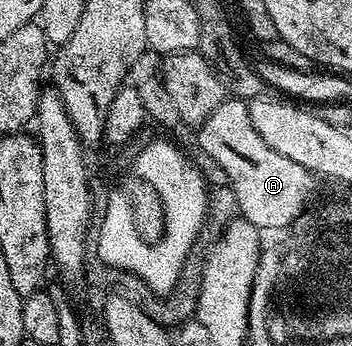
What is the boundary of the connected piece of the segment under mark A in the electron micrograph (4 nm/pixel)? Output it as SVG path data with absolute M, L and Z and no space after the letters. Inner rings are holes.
M225 97L224 102L218 104L214 112L210 112L210 116L199 126L195 134L197 144L220 165L221 172L228 177L228 182L232 185L232 194L240 205L239 213L250 224L254 224L257 230L280 232L291 227L300 218L298 216L303 212L304 205L311 200L312 193L316 190L317 175L302 168L302 164L294 164L294 160L282 156L282 152L274 152L274 148L270 148L270 144L266 144L266 140L258 136L258 128L254 128L250 120L248 102L245 99Z

